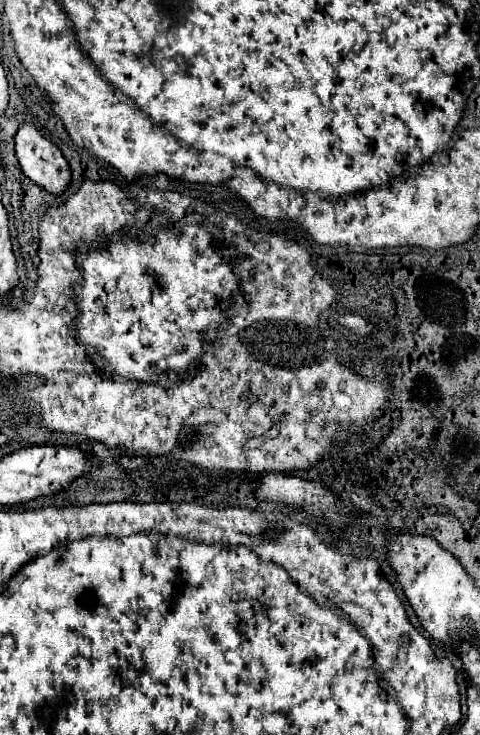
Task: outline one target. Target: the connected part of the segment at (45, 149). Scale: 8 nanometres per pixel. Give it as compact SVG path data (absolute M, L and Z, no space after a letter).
M21 124L15 134L15 154L21 170L37 186L61 194L71 182L71 170L61 150L33 124Z

